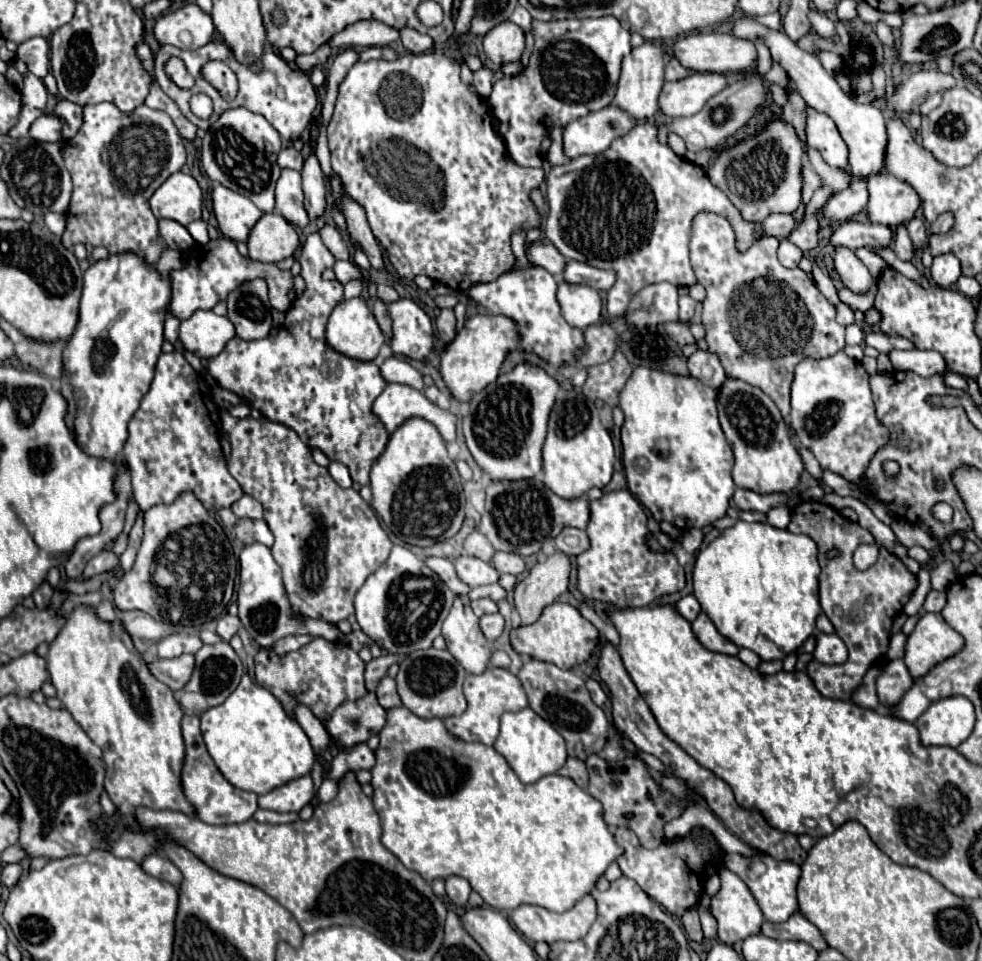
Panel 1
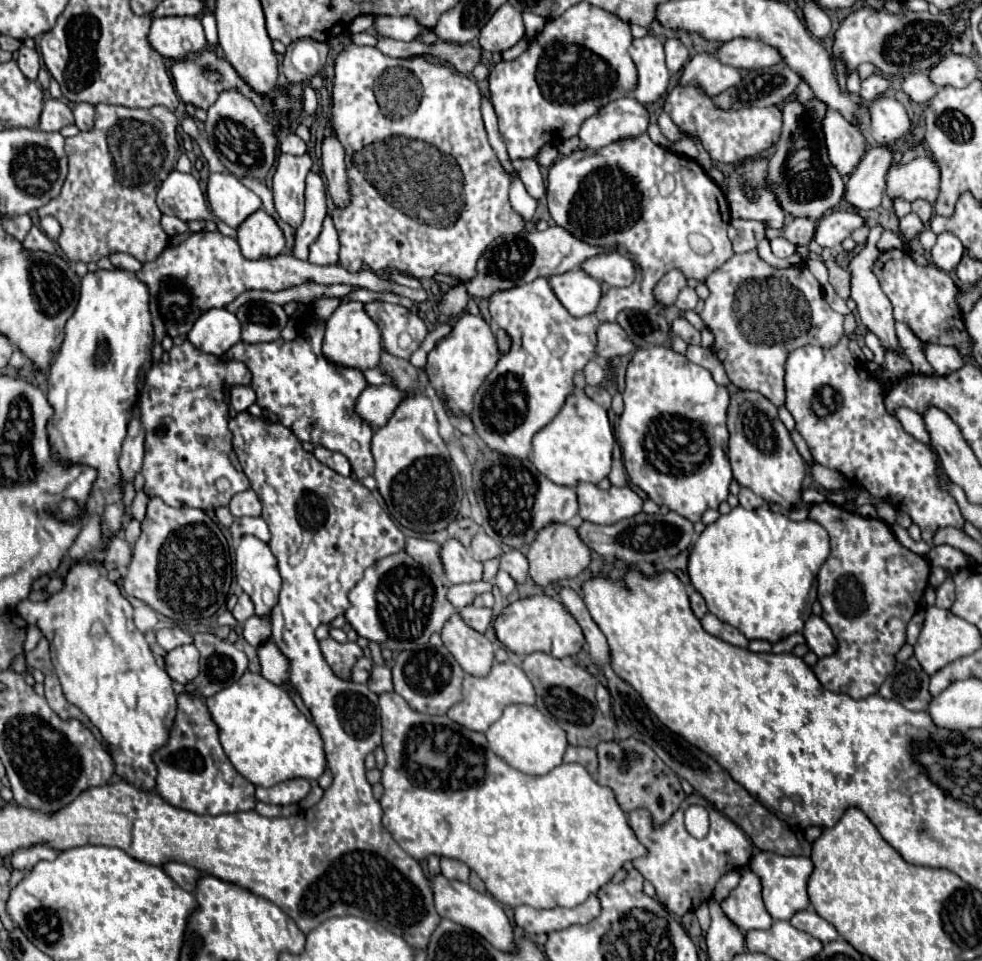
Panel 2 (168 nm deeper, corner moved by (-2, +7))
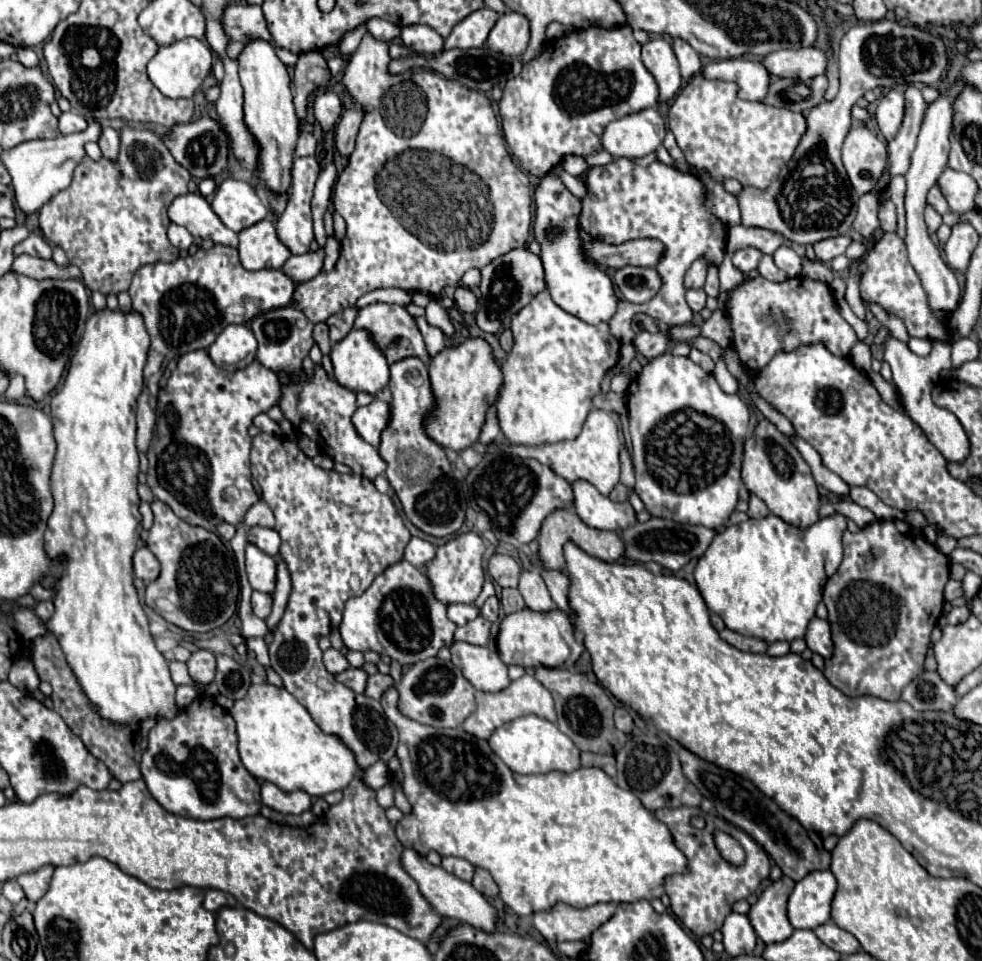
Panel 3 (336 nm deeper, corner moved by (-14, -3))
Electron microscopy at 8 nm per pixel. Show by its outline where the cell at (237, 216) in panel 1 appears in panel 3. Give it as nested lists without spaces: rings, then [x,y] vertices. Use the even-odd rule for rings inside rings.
[[[231,177],[217,187],[211,207],[217,217],[235,233],[263,221],[269,215],[255,189],[249,183]]]

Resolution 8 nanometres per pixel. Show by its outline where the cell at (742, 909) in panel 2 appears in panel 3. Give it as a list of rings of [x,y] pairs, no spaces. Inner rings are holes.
[[[783,875],[777,883],[763,889],[757,903],[749,911],[753,929],[767,945],[781,943],[795,931],[787,919],[787,899],[793,887],[795,881]]]

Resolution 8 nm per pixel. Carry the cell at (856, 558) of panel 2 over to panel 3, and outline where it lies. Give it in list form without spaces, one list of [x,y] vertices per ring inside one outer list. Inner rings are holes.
[[[901,519],[873,521],[859,533],[843,533],[843,561],[827,579],[823,601],[829,611],[833,655],[825,661],[825,677],[845,695],[873,695],[897,701],[901,691],[917,679],[925,667],[931,631],[943,613],[943,589],[949,579],[949,557],[929,543],[919,529]]]

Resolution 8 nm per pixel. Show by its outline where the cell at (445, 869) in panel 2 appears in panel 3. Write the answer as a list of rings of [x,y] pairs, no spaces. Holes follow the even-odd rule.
[[[443,857],[441,859],[441,867],[447,873],[453,873],[463,881],[471,881],[473,879],[473,865],[469,861],[461,859],[461,857]]]

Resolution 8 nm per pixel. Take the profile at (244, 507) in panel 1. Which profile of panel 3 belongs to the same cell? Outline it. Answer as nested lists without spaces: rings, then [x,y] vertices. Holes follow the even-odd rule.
[[[259,499],[245,515],[245,525],[247,527],[253,527],[253,525],[259,525],[259,527],[275,527],[275,517],[273,517],[273,511],[271,507]]]

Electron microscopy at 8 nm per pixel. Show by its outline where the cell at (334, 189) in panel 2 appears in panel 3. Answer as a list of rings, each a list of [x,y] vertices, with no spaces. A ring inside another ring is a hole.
[[[353,107],[353,109],[347,109],[341,119],[339,119],[339,125],[337,125],[337,149],[343,157],[349,157],[353,147],[355,147],[355,137],[357,137],[357,131],[361,127],[361,121],[363,121],[363,111],[359,107]]]

